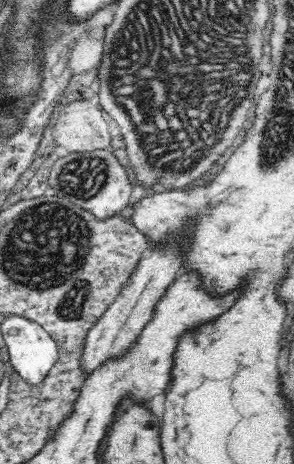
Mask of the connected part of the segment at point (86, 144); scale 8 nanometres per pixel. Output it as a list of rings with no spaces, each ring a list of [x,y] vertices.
[[[87,99],[67,104],[53,126],[54,145],[64,146],[69,154],[110,149],[111,139],[101,107]]]

